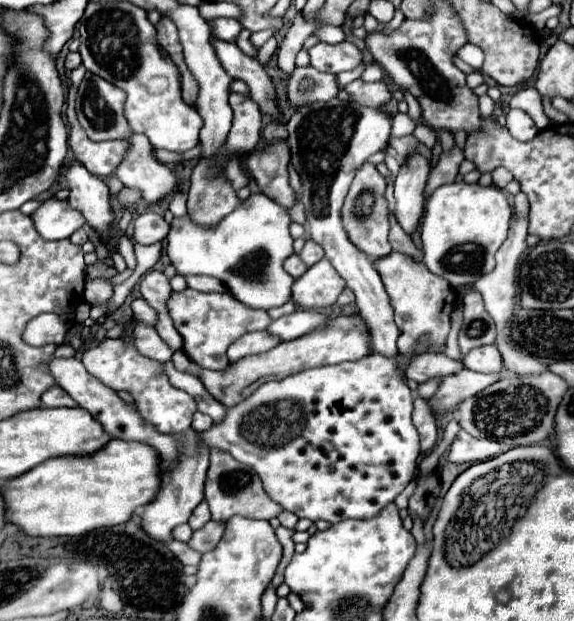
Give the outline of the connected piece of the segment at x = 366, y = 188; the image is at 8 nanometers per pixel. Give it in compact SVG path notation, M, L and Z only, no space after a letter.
M363 163L349 187L349 193L343 203L343 225L349 233L349 239L365 251L369 257L377 259L381 255L391 253L389 245L389 211L387 211L387 199L385 199L385 179L379 175L377 167L373 163Z

